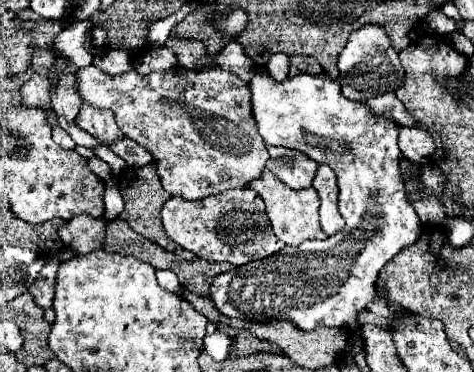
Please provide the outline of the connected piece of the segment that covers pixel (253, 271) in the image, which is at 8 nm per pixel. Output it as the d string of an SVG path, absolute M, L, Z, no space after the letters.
M262 67L256 77L250 81L250 93L252 93L252 117L258 125L258 133L262 135L264 143L266 145L278 145L278 147L290 147L290 149L298 149L302 151L304 155L308 155L310 159L314 159L316 163L326 163L334 169L334 173L338 175L338 189L340 189L340 195L338 195L338 211L340 215L346 219L346 227L342 233L338 235L330 235L328 239L324 241L306 241L298 247L284 247L282 251L266 257L266 259L260 259L260 261L252 261L252 263L246 263L246 265L240 265L232 271L226 271L226 273L220 273L212 285L210 285L210 299L214 303L214 307L226 315L226 317L234 317L234 319L250 319L250 321L270 321L270 319L290 319L294 325L310 331L310 329L316 329L320 325L330 325L330 327L342 327L342 325L352 325L356 323L358 315L368 311L368 305L374 301L376 293L374 293L374 281L378 277L378 271L402 249L402 247L408 247L416 241L418 233L422 233L422 223L414 211L414 207L410 205L410 201L406 199L406 189L402 185L402 173L398 169L398 127L394 123L392 117L386 117L386 115L380 115L380 117L374 117L370 113L370 109L366 109L364 103L358 103L358 101L350 101L346 97L342 97L340 93L340 87L336 85L336 81L332 79L324 79L324 77L318 77L318 75L298 75L298 77L292 77L292 79L284 79L284 81L274 81L268 73L266 67Z

